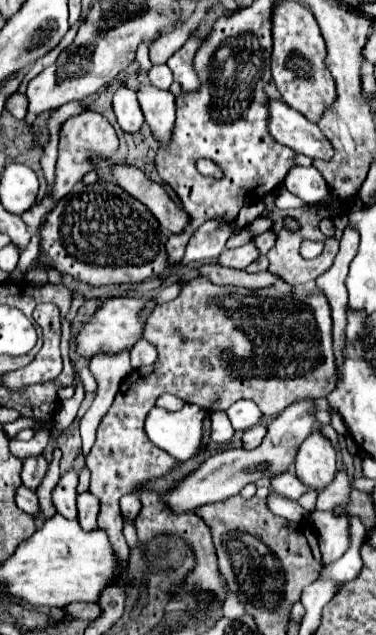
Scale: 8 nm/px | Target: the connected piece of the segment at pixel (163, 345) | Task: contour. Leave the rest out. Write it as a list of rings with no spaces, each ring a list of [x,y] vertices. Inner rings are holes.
[[[197,276],[197,278],[189,280],[189,282],[185,282],[185,286],[181,286],[181,292],[179,292],[179,296],[177,296],[175,300],[171,300],[171,302],[167,302],[167,304],[161,304],[161,326],[159,326],[159,324],[155,324],[155,326],[157,326],[157,328],[149,328],[149,322],[147,322],[145,340],[149,340],[149,342],[157,348],[157,354],[159,354],[157,362],[155,362],[153,366],[133,370],[133,372],[121,382],[119,392],[117,392],[117,396],[115,396],[115,402],[113,402],[113,406],[109,408],[109,412],[101,418],[101,424],[99,424],[99,428],[97,428],[97,440],[95,440],[93,448],[91,448],[91,452],[87,454],[87,468],[89,468],[89,472],[91,472],[91,488],[89,488],[89,490],[91,490],[91,492],[99,498],[99,502],[101,502],[99,528],[103,528],[103,530],[109,534],[111,544],[113,544],[113,550],[117,552],[117,556],[119,556],[123,562],[129,560],[129,546],[127,546],[125,536],[123,536],[123,514],[121,514],[121,510],[119,510],[119,498],[121,498],[123,494],[133,494],[133,492],[137,492],[137,490],[139,490],[141,486],[145,486],[147,482],[151,482],[151,480],[155,480],[155,478],[161,478],[161,476],[169,474],[169,472],[177,466],[177,460],[171,458],[171,454],[167,454],[165,450],[153,446],[153,442],[149,442],[147,434],[145,434],[145,430],[143,430],[143,426],[145,426],[143,422],[145,422],[149,410],[155,406],[155,402],[157,402],[159,396],[163,396],[163,394],[175,394],[175,396],[179,396],[179,398],[181,398],[183,402],[187,402],[187,404],[197,404],[197,406],[201,406],[201,408],[203,408],[205,412],[209,412],[209,414],[215,412],[215,410],[227,410],[227,408],[229,408],[231,404],[235,404],[237,400],[247,398],[247,400],[253,400],[253,402],[259,406],[259,410],[263,412],[263,416],[271,416],[271,418],[273,418],[273,416],[277,416],[279,412],[283,412],[287,406],[291,406],[291,404],[293,404],[295,400],[299,400],[299,398],[313,398],[313,400],[317,400],[317,404],[323,404],[325,398],[327,398],[327,394],[335,390],[335,382],[337,382],[337,378],[335,378],[333,338],[331,338],[331,306],[329,306],[329,302],[327,302],[327,298],[325,298],[325,294],[323,294],[321,290],[315,290],[313,294],[297,294],[297,292],[289,292],[289,290],[287,290],[285,286],[281,286],[281,284],[271,286],[271,288],[261,288],[261,290],[247,290],[247,288],[233,288],[233,286],[217,286],[217,284],[209,282],[207,278]]]

